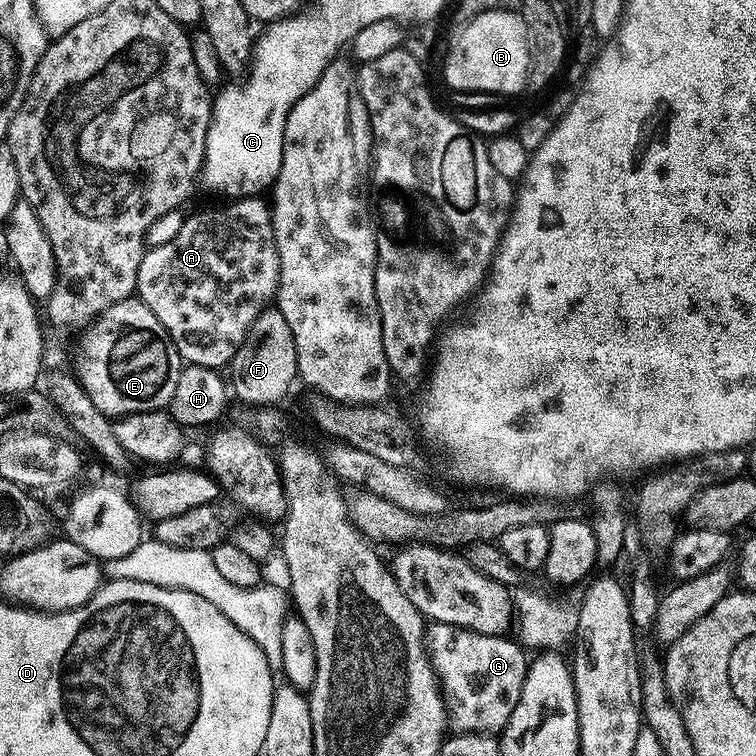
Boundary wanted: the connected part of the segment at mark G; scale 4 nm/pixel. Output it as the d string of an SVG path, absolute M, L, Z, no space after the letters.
M431 623L426 630L426 647L428 655L432 661L432 667L435 668L437 677L442 685L443 691L446 693L447 699L452 700L456 705L451 705L450 716L456 724L460 727L461 731L467 732L487 732L489 734L499 733L510 722L510 714L514 714L514 706L518 706L518 698L522 694L522 686L524 685L524 679L528 673L528 665L530 663L529 657L526 655L525 649L521 647L515 639L507 640L508 636L501 634L499 636L487 636L481 632L472 632L469 628L456 628L453 624L438 624Z

